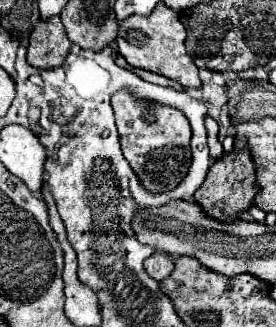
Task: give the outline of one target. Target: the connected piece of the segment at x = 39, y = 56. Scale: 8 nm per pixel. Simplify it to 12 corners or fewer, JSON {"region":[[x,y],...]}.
{"region":[[60,16],[34,26],[28,62],[60,66],[70,52]]}

